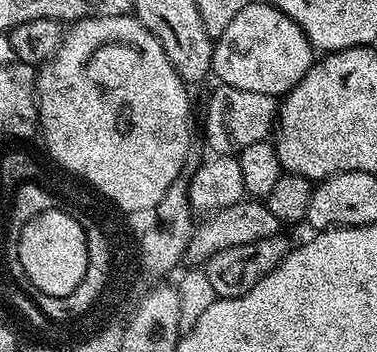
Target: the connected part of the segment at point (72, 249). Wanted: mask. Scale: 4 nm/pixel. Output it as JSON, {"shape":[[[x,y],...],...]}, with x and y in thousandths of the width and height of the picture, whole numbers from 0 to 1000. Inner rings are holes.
{"shape":[[[146,588],[101,608],[58,651],[50,679],[50,736],[69,767],[69,793],[101,818],[125,849],[175,841],[228,790],[233,690],[215,625],[186,605],[162,605]]]}

